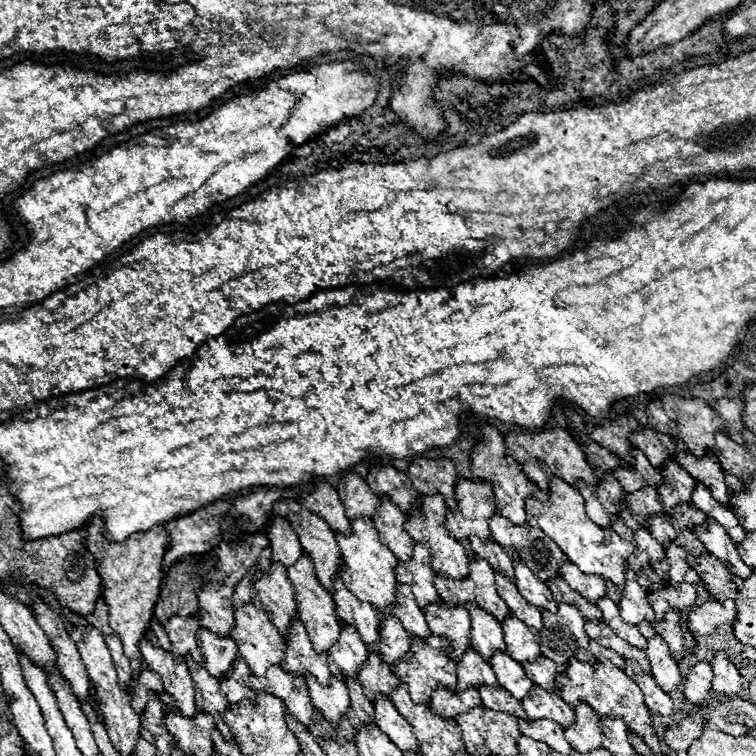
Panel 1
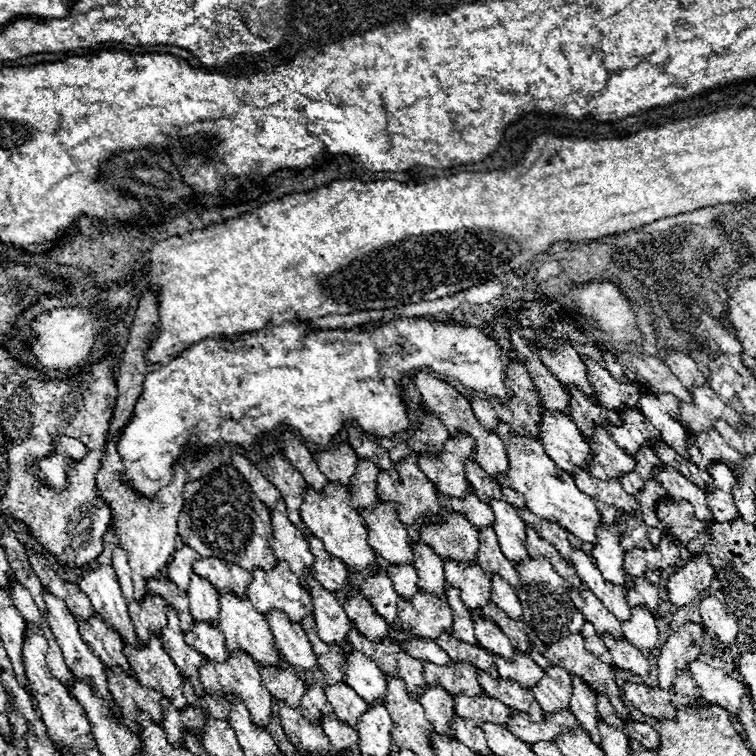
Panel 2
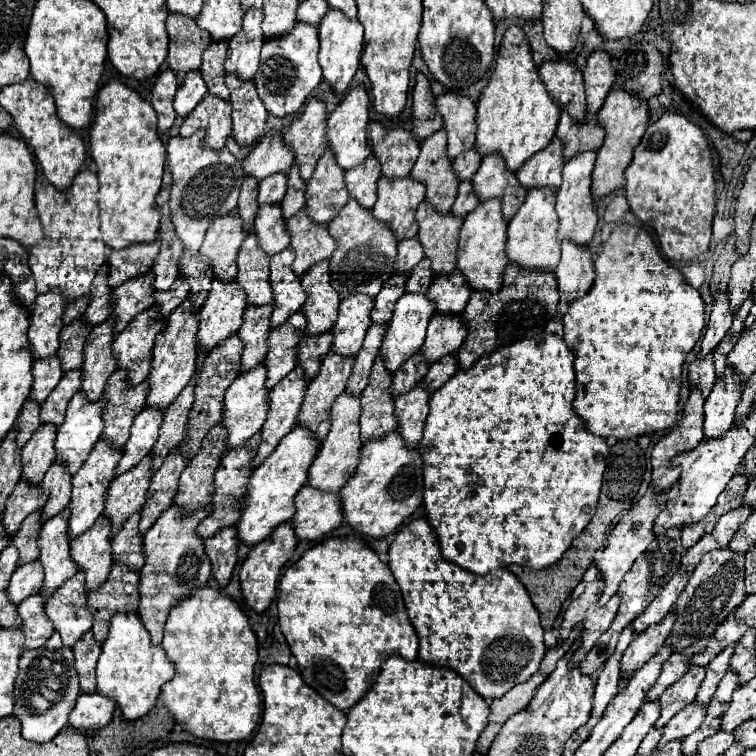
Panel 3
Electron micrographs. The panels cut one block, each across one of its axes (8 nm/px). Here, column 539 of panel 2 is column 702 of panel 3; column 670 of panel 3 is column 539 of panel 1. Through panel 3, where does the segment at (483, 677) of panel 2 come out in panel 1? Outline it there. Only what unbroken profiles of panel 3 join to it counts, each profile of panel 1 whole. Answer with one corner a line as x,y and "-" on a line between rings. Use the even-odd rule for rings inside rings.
540,718
540,720
518,720
520,732
544,742
548,748
558,750
558,752
570,752
570,744
564,738
564,730
560,724
556,724
554,720
548,718

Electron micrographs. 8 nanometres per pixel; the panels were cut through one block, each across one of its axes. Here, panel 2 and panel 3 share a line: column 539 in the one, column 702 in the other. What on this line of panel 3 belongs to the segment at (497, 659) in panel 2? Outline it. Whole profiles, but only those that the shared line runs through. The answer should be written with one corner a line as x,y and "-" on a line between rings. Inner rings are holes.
692,666
678,682
674,682
660,696
662,710
660,710
660,718
654,724
654,728
662,728
666,724
666,720
676,716
676,712
680,712
686,704
696,700
696,692
698,692
704,676
706,676
706,668
704,666

